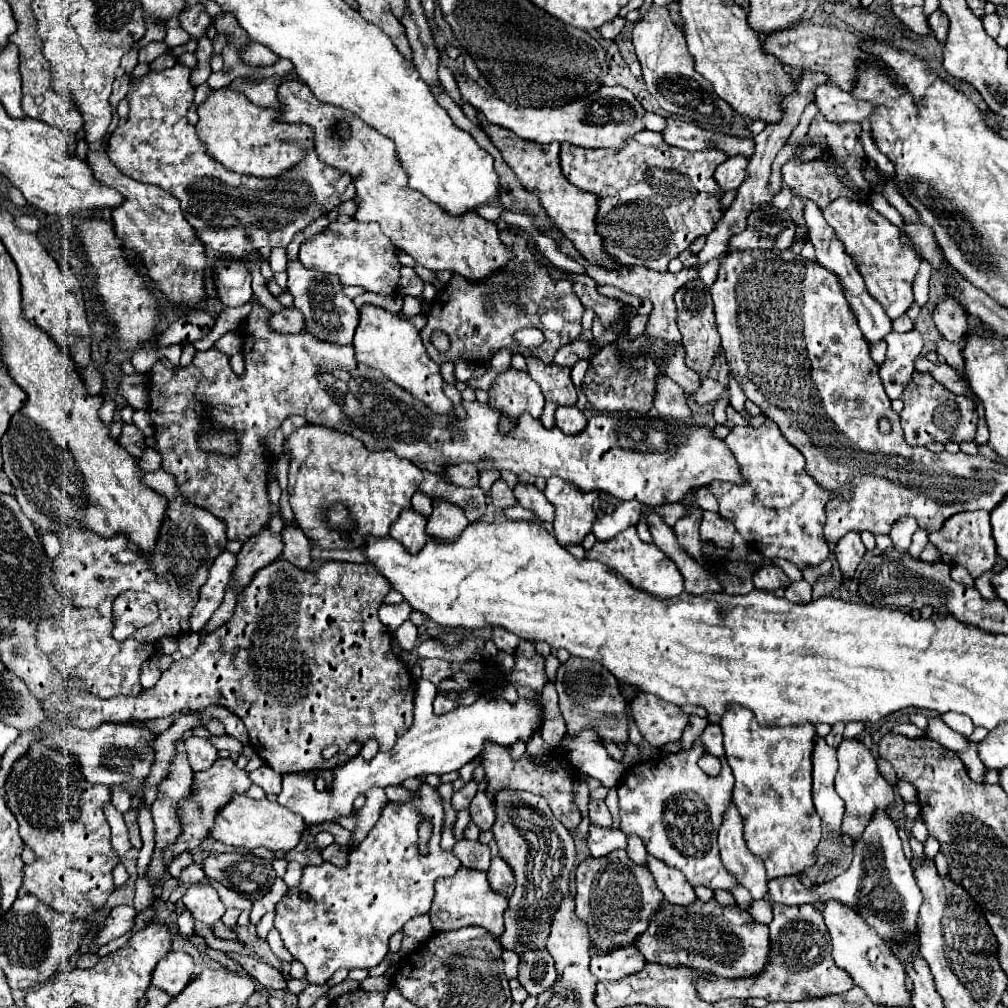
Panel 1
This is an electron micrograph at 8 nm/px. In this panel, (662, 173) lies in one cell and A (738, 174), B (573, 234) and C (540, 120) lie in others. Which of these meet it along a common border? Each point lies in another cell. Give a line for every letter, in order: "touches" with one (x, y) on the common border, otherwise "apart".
A: touches (715, 179)
B: touches (596, 206)
C: touches (603, 148)

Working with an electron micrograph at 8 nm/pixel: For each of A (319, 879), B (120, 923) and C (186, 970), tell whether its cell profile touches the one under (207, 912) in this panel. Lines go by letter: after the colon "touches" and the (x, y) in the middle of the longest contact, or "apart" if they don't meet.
A: apart
B: apart
C: apart

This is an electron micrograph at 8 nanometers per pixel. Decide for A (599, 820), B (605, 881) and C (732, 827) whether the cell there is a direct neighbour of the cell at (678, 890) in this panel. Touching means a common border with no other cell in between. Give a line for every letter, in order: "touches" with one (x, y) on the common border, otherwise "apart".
A: apart
B: touches (654, 882)
C: apart

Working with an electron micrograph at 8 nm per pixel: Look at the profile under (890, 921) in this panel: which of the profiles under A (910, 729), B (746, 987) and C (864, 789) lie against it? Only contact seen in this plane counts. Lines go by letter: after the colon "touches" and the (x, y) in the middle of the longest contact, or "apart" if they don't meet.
A: apart
B: touches (791, 905)
C: touches (869, 822)

